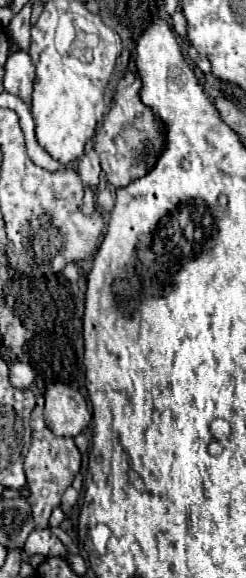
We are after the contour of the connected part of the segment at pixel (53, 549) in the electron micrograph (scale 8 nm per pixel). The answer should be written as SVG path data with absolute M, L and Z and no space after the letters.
M41 528L33 530L25 542L25 552L27 552L28 562L34 554L43 556L59 556L67 558L67 550L63 548L61 540L51 532L51 528Z

